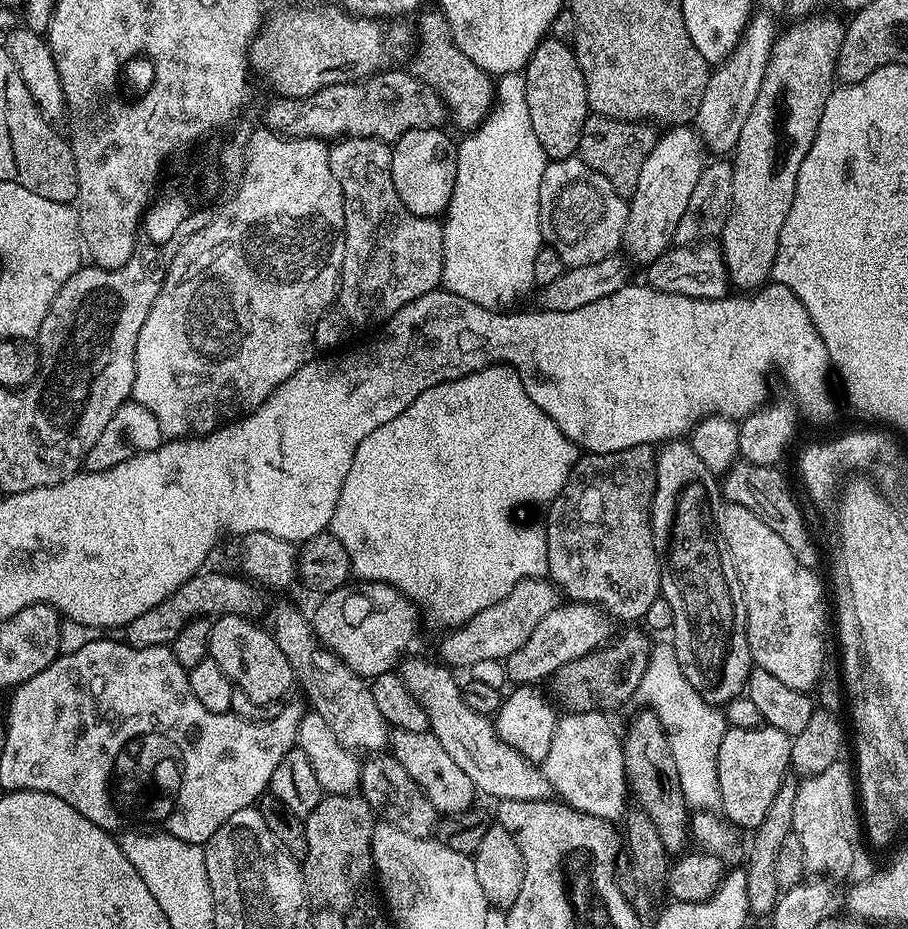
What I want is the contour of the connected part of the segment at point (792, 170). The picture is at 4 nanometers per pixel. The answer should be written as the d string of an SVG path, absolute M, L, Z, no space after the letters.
M809 14L803 18L792 22L788 29L781 31L773 42L773 50L769 54L769 64L766 66L766 72L762 77L762 84L759 87L758 98L751 107L750 114L743 123L742 132L738 137L734 155L731 157L734 174L734 196L733 206L726 218L725 228L720 232L718 237L719 247L724 254L724 262L728 267L728 275L731 283L736 284L740 290L755 290L765 283L771 277L772 267L776 261L778 254L778 238L782 234L782 226L786 222L786 214L790 214L790 206L794 202L794 190L798 182L798 170L802 170L802 162L806 158L806 154L810 150L810 146L814 142L814 138L818 134L818 122L822 118L822 110L826 106L828 100L833 99L834 88L832 92L832 80L837 79L836 75L836 59L838 58L838 50L842 50L842 42L844 41L845 21L839 20L836 16L818 16L822 14Z

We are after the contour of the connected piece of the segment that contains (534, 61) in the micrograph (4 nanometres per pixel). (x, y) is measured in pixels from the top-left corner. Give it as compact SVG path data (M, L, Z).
M546 38L534 50L528 60L528 67L522 73L525 76L526 101L534 133L537 134L547 159L573 159L579 153L584 123L590 115L586 78L578 66L575 51L569 45Z

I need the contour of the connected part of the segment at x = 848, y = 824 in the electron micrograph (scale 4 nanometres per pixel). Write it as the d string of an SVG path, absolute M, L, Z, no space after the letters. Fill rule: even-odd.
M844 762L826 766L822 774L807 777L799 785L794 800L792 831L802 842L805 851L807 873L840 876L852 866L856 852L854 846L862 840L862 816L856 812L858 805L858 784L854 772Z

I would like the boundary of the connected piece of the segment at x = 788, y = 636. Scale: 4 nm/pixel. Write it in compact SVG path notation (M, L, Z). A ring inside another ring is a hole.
M716 502L712 505L712 514L716 517L716 529L720 532L721 541L723 541L724 547L727 548L728 555L734 558L736 573L742 582L744 601L746 602L746 614L748 615L748 645L752 651L755 667L774 674L774 678L778 678L784 685L790 686L799 692L808 692L815 689L822 674L824 657L830 652L830 647L828 647L828 600L824 597L823 582L816 577L817 573L813 569L802 566L802 562L798 562L798 558L790 550L790 546L786 546L786 542L782 542L782 538L778 533L766 522L762 522L762 518L758 518L753 512L746 510L746 506L729 504L727 502Z

